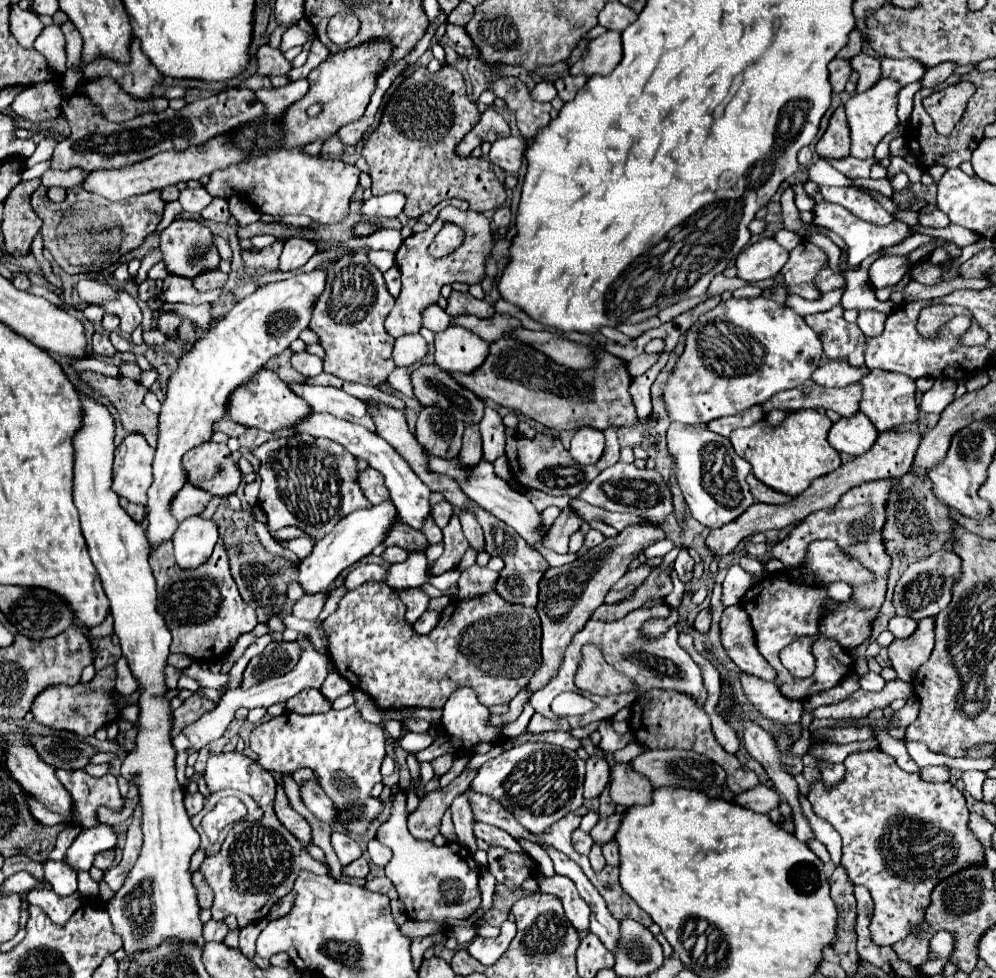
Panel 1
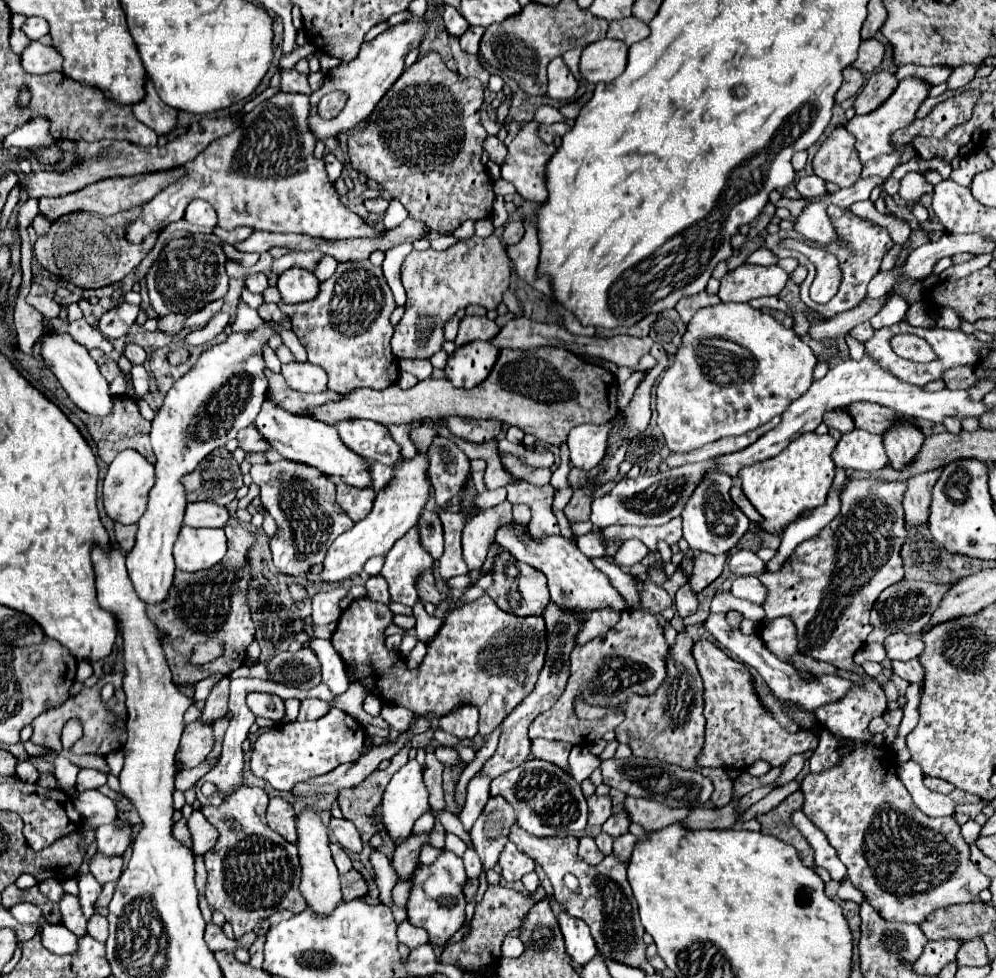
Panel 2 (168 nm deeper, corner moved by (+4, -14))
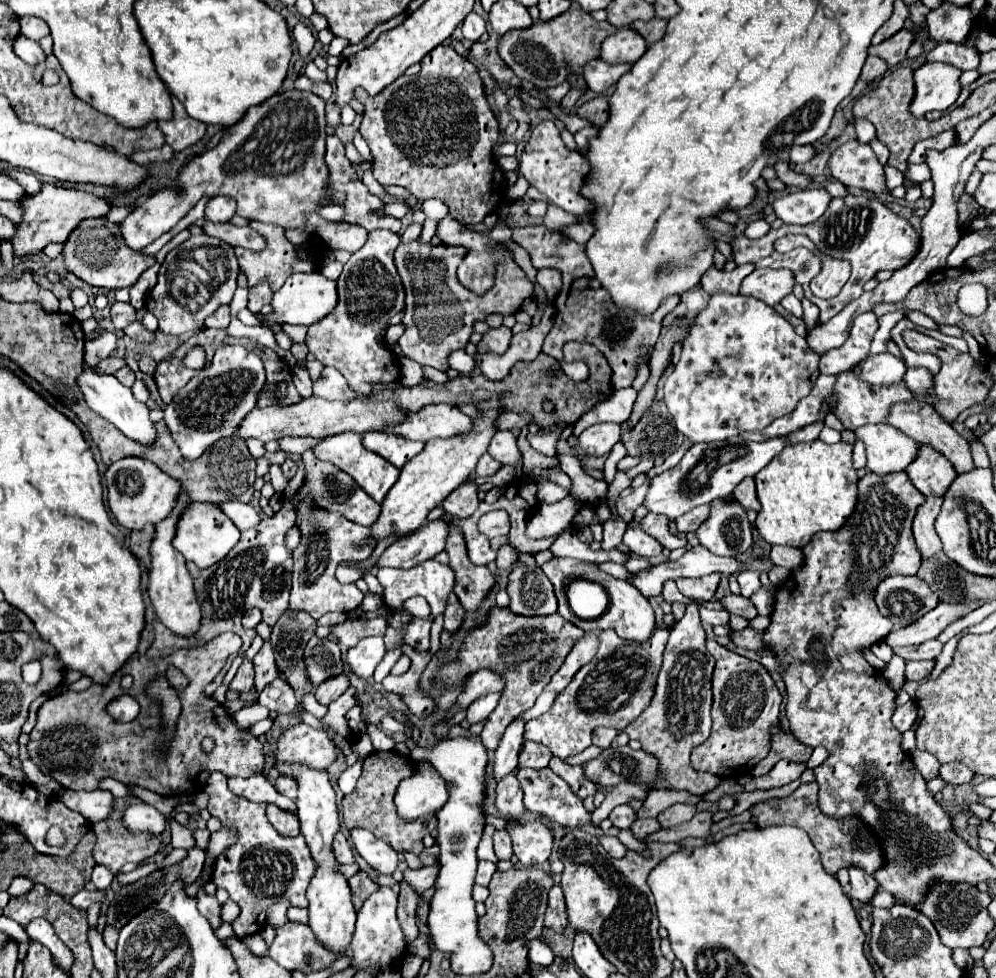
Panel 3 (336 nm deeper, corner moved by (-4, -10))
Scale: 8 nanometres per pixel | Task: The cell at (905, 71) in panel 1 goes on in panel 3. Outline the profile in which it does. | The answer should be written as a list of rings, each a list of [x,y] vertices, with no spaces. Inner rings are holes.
[[[940,42],[934,50],[926,54],[926,62],[944,62],[956,66],[958,70],[974,70],[978,68],[980,54],[976,48],[968,48],[952,42]]]

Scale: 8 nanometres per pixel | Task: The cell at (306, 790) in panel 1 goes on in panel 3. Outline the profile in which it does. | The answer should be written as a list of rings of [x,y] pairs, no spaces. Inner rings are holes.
[[[354,828],[350,832],[352,842],[358,850],[358,854],[378,872],[382,874],[392,874],[398,864],[398,854],[394,848],[390,848],[386,842],[378,840],[370,830],[364,828]]]

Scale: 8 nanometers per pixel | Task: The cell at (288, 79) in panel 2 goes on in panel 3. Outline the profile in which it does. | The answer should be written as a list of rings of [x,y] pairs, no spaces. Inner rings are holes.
[[[312,82],[312,84],[310,84],[310,92],[318,94],[318,96],[324,98],[324,100],[328,100],[328,98],[334,94],[334,90],[332,90],[332,86],[330,86],[328,82]]]

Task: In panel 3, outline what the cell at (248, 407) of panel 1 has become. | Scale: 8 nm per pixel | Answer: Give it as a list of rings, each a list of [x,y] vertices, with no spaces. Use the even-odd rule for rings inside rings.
[[[342,432],[342,434],[334,434],[334,436],[326,436],[322,438],[312,452],[322,458],[322,462],[330,462],[334,466],[338,466],[342,472],[346,472],[348,476],[352,476],[356,480],[356,484],[368,492],[376,502],[382,502],[382,498],[386,496],[386,492],[390,490],[390,486],[396,482],[400,470],[396,466],[392,466],[390,462],[386,462],[382,456],[366,450],[360,442],[360,436],[354,432]]]

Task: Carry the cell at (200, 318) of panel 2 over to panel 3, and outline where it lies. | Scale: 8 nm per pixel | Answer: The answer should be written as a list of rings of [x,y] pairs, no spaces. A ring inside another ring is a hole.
[[[220,306],[212,316],[206,318],[204,326],[206,328],[226,328],[230,322],[230,308],[228,306]]]

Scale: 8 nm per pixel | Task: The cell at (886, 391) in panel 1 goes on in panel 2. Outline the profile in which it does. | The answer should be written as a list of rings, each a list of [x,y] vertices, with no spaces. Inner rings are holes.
[[[898,424],[882,434],[882,438],[894,470],[904,470],[910,462],[914,462],[924,444],[924,434],[912,424]]]

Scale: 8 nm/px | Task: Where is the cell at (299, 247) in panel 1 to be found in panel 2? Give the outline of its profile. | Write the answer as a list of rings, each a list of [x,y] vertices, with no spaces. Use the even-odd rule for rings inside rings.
[[[292,268],[280,274],[278,278],[278,292],[284,304],[298,304],[314,300],[320,292],[318,278],[302,268]]]

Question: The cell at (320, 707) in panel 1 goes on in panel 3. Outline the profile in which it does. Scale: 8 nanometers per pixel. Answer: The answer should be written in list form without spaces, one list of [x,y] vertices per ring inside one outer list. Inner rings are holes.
[[[338,674],[338,676],[334,676],[334,678],[328,678],[326,682],[322,682],[318,688],[316,688],[316,692],[314,692],[314,696],[316,696],[316,700],[320,702],[320,704],[324,704],[324,706],[328,706],[330,702],[334,702],[336,698],[340,698],[346,690],[348,690],[348,678],[344,676],[344,674]]]

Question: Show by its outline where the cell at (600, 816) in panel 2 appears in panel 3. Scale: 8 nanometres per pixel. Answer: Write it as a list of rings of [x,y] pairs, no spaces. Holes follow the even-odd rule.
[[[622,804],[622,806],[616,806],[612,812],[610,812],[610,822],[616,826],[616,828],[630,828],[630,824],[636,820],[634,818],[634,810],[628,806],[628,804]]]

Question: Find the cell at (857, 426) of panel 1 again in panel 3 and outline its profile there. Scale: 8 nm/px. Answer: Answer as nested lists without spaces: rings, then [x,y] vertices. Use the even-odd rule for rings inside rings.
[[[866,424],[856,430],[856,438],[864,442],[866,448],[866,468],[874,474],[890,474],[906,470],[906,466],[916,458],[918,454],[918,442],[896,430],[894,426],[884,424]]]

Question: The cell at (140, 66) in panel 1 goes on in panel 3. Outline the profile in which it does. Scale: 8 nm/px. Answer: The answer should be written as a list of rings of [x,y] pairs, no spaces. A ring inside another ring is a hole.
[[[172,98],[172,104],[174,104],[174,114],[170,120],[166,122],[158,122],[158,128],[164,132],[166,136],[166,144],[172,146],[172,150],[184,150],[186,146],[198,142],[204,132],[206,132],[206,124],[190,118],[184,110],[184,106]]]

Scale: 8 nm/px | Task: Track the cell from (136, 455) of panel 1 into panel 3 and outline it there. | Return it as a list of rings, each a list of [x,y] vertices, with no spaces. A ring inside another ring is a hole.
[[[122,458],[114,462],[106,472],[108,504],[114,518],[128,530],[142,530],[144,524],[156,524],[164,520],[178,498],[178,482],[162,472],[154,462],[146,458]]]

